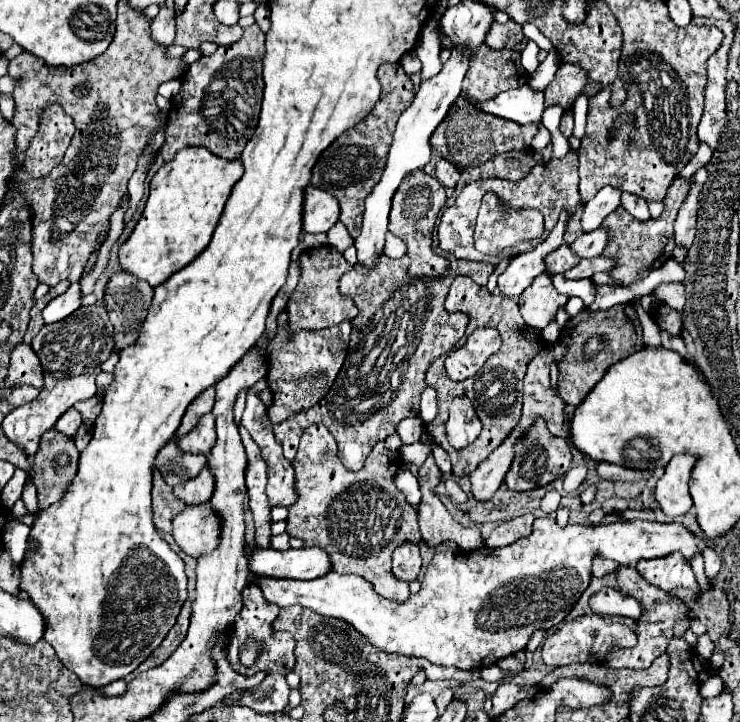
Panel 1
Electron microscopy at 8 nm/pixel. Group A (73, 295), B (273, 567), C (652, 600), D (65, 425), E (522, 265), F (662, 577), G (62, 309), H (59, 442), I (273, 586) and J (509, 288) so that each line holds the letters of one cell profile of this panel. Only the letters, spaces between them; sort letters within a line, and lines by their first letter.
A G
B
C
D
E J
F
H
I

